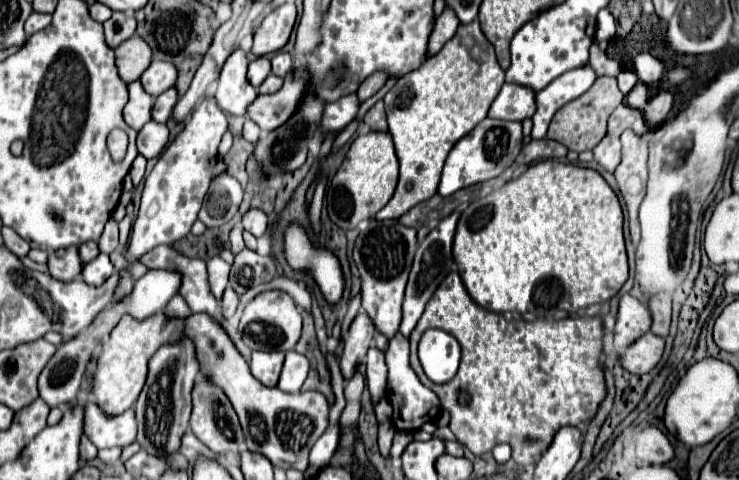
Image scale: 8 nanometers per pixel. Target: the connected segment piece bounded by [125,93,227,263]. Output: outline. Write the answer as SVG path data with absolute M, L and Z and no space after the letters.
M203 95L199 105L195 105L191 119L185 123L183 131L175 137L173 143L161 153L157 165L145 181L141 207L135 217L131 239L127 245L127 261L135 263L145 253L155 249L161 243L175 243L183 239L193 223L197 221L199 209L203 205L205 193L213 179L213 167L217 163L217 149L223 133L227 131L227 117L217 107L213 95Z

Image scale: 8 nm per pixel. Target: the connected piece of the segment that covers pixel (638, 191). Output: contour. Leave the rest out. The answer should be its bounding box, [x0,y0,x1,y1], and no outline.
[615,129,647,245]

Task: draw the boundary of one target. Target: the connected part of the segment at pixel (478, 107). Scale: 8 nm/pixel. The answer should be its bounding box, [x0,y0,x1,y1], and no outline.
[375,19,505,219]

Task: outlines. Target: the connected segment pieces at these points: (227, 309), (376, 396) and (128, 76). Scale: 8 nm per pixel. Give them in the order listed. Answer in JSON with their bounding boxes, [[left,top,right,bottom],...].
[[221,287,239,317],[367,347,387,403],[115,35,153,83]]

